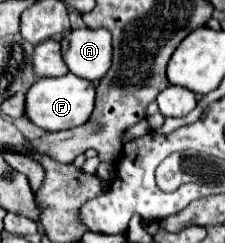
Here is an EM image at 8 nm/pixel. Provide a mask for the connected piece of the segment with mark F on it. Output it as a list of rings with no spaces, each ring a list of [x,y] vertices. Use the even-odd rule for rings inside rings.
[[[68,72],[66,76],[58,78],[40,78],[34,86],[30,86],[30,90],[26,92],[24,116],[46,132],[60,132],[84,124],[90,118],[92,108],[94,108],[94,84]]]

